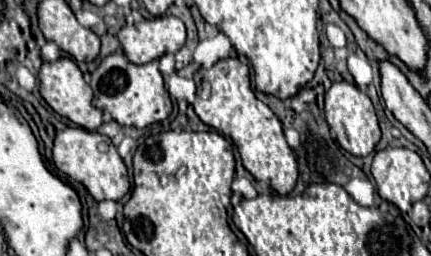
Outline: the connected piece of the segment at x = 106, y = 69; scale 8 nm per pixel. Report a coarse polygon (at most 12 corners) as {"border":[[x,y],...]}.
{"border":[[121,51],[93,71],[93,105],[119,125],[167,119],[159,60]]}

